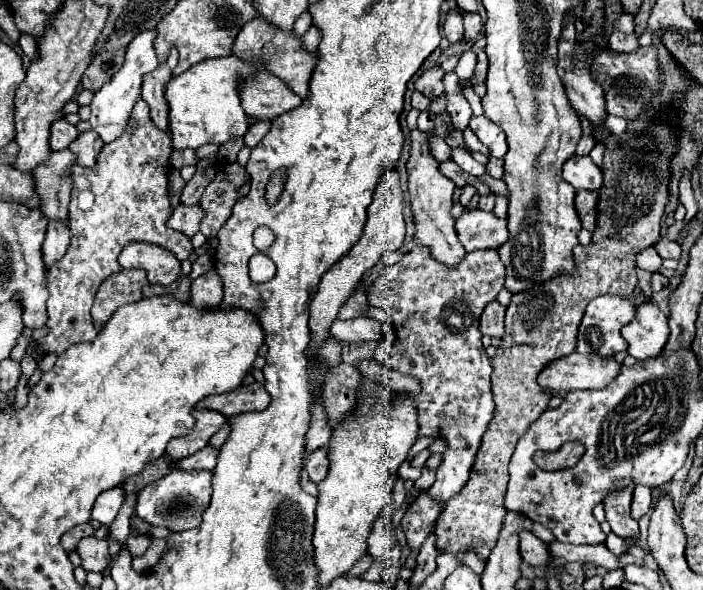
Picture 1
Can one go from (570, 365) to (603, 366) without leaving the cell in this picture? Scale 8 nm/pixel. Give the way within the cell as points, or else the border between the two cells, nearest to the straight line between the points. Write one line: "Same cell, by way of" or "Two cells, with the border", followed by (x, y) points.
Same cell, by way of (569, 367)

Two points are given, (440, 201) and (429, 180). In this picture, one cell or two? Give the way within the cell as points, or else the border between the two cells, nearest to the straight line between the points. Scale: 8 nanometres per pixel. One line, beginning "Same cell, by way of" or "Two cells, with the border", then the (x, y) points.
Same cell, by way of (431, 191)

